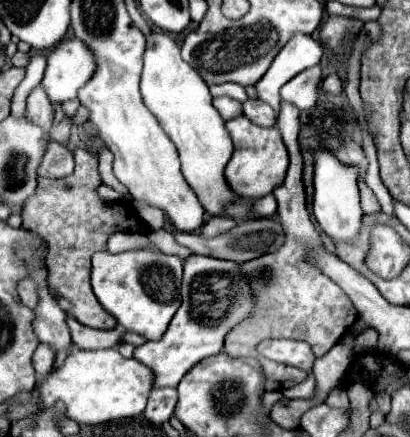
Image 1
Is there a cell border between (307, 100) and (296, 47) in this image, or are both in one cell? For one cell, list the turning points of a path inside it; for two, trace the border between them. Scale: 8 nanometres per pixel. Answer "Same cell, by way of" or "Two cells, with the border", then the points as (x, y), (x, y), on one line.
Two cells, with the border (281, 100), (280, 91), (292, 77), (320, 64)

